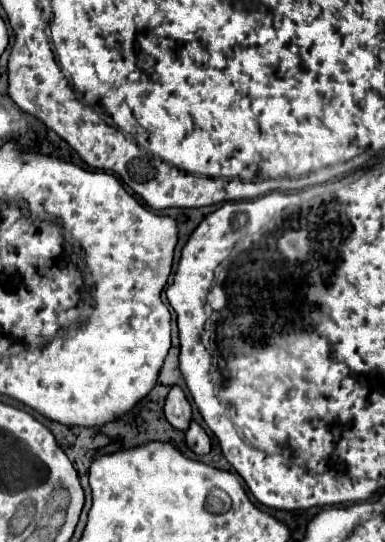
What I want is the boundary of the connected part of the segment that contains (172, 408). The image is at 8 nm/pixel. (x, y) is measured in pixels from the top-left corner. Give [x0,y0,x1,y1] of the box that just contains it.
[164,386,192,432]

